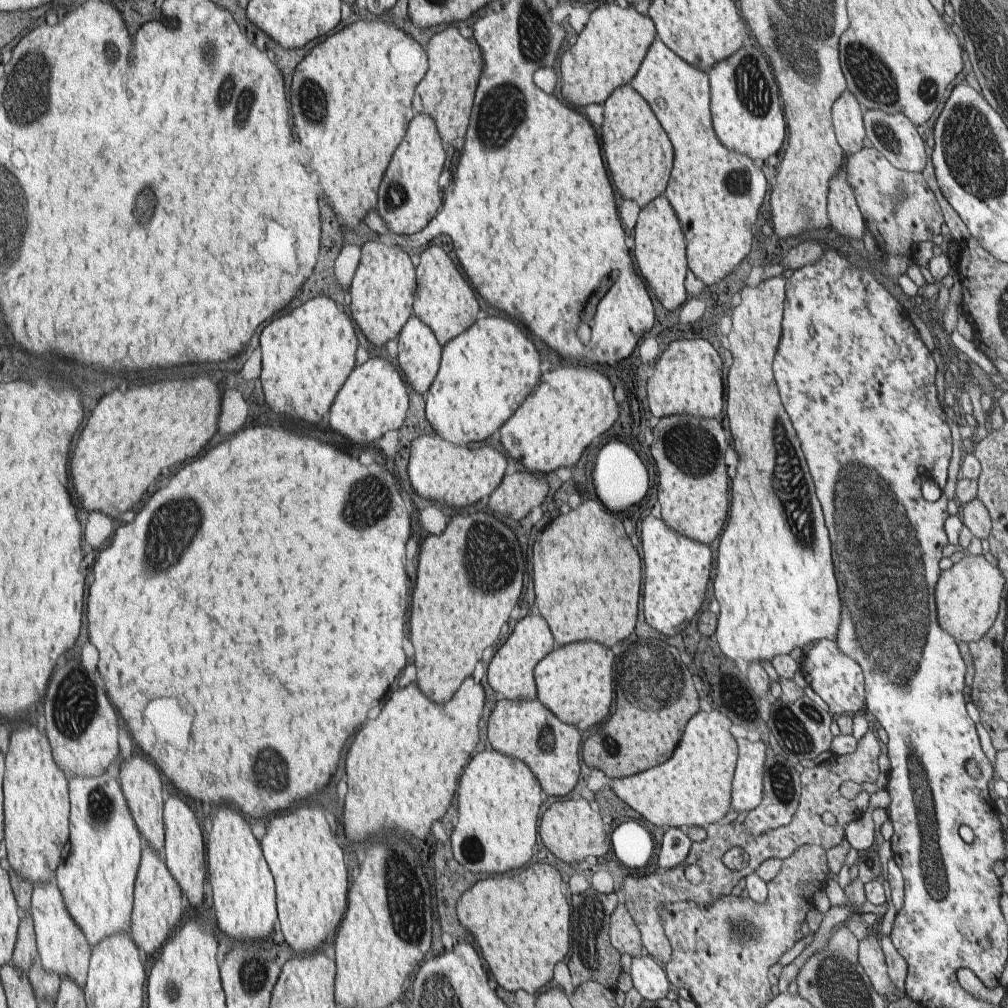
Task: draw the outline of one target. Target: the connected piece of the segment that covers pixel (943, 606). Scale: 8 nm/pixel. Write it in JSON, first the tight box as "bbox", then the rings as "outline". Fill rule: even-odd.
{"bbox":[935,553,1004,643],"outline":[[[965,553],[964,558],[960,562],[956,562],[948,570],[943,570],[940,573],[938,582],[935,586],[935,603],[936,603],[936,618],[940,628],[950,634],[957,643],[978,642],[983,634],[990,630],[994,624],[998,611],[1000,610],[1000,601],[1002,600],[1002,592],[1004,588],[1004,575],[1002,570],[993,562],[992,564],[986,560],[984,555],[974,556]]]}

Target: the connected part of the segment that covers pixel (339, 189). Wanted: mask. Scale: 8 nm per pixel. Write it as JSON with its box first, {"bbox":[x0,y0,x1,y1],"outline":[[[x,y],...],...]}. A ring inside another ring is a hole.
{"bbox":[290,17,428,230],"outline":[[[373,17],[327,35],[296,68],[290,98],[290,102],[294,102],[294,130],[302,146],[310,152],[310,164],[322,180],[322,192],[328,206],[332,204],[332,212],[352,230],[365,221],[370,210],[377,210],[382,181],[393,162],[396,146],[402,142],[408,122],[414,116],[410,106],[414,88],[424,78],[426,70],[428,58],[424,48],[394,23]]]}

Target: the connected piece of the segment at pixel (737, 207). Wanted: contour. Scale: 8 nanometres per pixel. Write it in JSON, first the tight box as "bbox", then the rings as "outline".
{"bbox":[630,39,766,287],"outline":[[[657,39],[654,50],[645,57],[637,76],[630,82],[652,107],[654,114],[661,121],[661,125],[672,139],[676,160],[673,162],[672,178],[665,190],[666,198],[673,205],[682,226],[684,227],[686,242],[688,243],[688,265],[694,276],[710,287],[716,280],[728,276],[734,266],[744,261],[748,252],[752,250],[752,228],[758,218],[758,210],[766,196],[766,178],[760,168],[756,168],[753,158],[738,151],[730,150],[712,130],[713,118],[710,118],[710,90],[706,72],[690,66],[681,55],[674,54],[665,42]]]}

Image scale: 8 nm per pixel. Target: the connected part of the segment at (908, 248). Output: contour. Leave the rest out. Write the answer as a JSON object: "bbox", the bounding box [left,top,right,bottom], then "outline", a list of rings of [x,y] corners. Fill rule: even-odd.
{"bbox":[844,147,944,256],"outline":[[[863,147],[853,155],[847,156],[844,163],[846,180],[854,190],[865,227],[886,254],[904,256],[915,251],[920,242],[939,241],[944,216],[935,194],[926,184],[922,173],[898,170],[874,147]],[[900,192],[904,192],[902,198],[896,198]]]}

